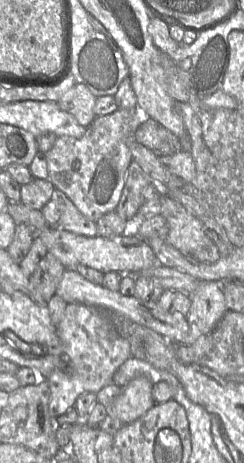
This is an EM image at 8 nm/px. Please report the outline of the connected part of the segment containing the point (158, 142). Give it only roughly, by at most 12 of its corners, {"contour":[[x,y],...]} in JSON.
{"contour":[[151,117],[134,138],[158,157],[182,150],[182,140]]}

